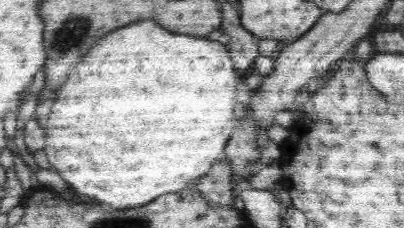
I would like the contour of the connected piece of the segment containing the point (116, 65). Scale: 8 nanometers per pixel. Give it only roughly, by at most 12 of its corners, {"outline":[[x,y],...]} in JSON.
{"outline":[[152,20],[58,88],[43,150],[80,194],[148,204],[237,128],[222,43]]}

